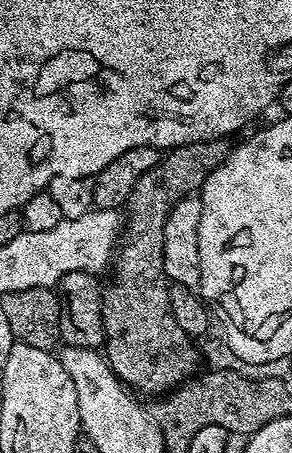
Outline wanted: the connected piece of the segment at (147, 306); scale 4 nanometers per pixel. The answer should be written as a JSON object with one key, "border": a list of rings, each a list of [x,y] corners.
{"border":[[[224,138],[169,148],[159,158],[156,166],[148,169],[148,173],[144,173],[144,177],[136,181],[130,198],[124,204],[126,214],[124,230],[112,260],[114,280],[110,284],[108,282],[105,284],[102,293],[102,316],[106,334],[104,358],[123,384],[135,392],[143,391],[146,395],[154,395],[153,397],[165,396],[199,370],[197,369],[198,351],[190,344],[193,343],[192,337],[184,333],[180,325],[176,325],[176,317],[172,317],[172,305],[168,301],[170,283],[164,273],[162,260],[164,257],[164,221],[167,213],[176,205],[176,201],[183,199],[185,195],[201,192],[204,181],[212,173],[212,169],[216,169],[225,161],[231,146],[231,140]]]}

